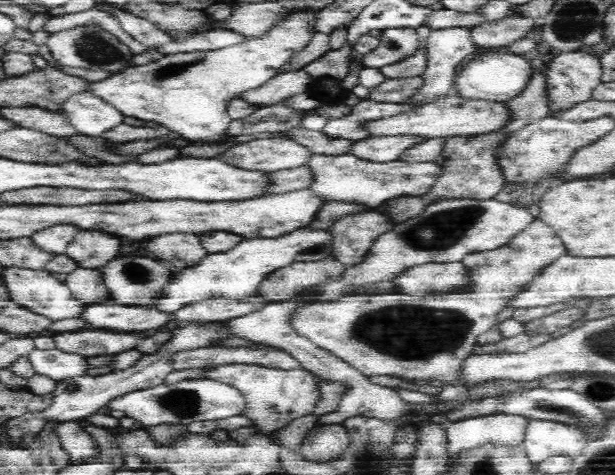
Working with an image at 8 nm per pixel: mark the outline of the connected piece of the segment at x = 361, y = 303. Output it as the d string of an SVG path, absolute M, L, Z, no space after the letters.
M537 218L506 246L466 255L460 262L464 271L462 284L456 284L438 293L406 294L393 291L371 295L346 294L338 300L318 301L306 305L296 313L292 324L297 332L307 336L311 343L329 350L356 367L363 375L370 377L385 374L407 381L474 388L485 383L469 380L469 377L465 376L465 364L472 355L477 338L498 324L500 311L510 306L518 295L530 290L532 283L538 280L538 276L542 276L546 268L568 255L572 254L561 236Z

